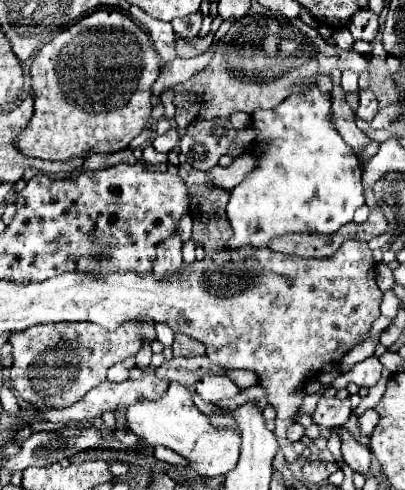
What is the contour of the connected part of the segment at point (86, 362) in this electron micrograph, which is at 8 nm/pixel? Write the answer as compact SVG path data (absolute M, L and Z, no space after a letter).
M136 321L122 323L116 331L106 331L90 323L58 323L36 325L28 331L10 335L14 363L10 367L12 387L20 399L34 407L68 407L80 401L90 389L106 379L106 371L136 355L142 347Z

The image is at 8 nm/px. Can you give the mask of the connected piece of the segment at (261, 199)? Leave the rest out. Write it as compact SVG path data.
M310 85L304 93L292 93L276 109L254 111L250 117L250 127L256 131L252 155L256 157L258 167L254 167L252 173L230 191L226 213L234 235L228 241L228 247L264 247L272 237L292 231L336 233L342 225L350 223L354 211L364 205L364 189L360 183L362 167L354 149L334 129L330 93L322 93L316 85Z

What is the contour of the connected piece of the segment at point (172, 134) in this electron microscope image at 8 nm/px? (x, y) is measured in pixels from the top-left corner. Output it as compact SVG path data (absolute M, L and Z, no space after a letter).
M172 127L168 133L158 135L158 137L152 141L152 147L154 147L156 151L160 151L160 153L168 153L168 151L172 151L172 149L178 145L178 141L180 141L178 129Z

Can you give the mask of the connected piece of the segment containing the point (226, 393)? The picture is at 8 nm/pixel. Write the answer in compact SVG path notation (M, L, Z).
M220 375L200 377L196 381L196 391L208 403L216 403L220 399L230 399L236 393L240 393L240 389L228 377L220 377Z

